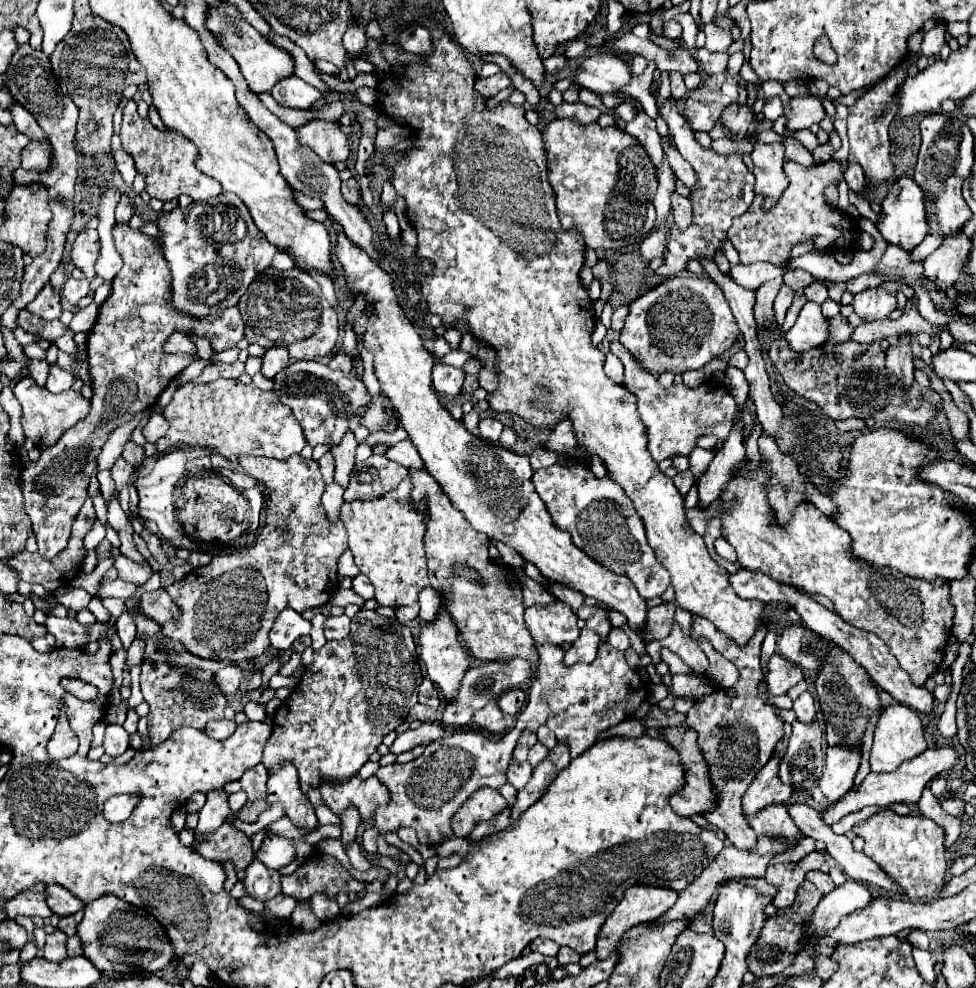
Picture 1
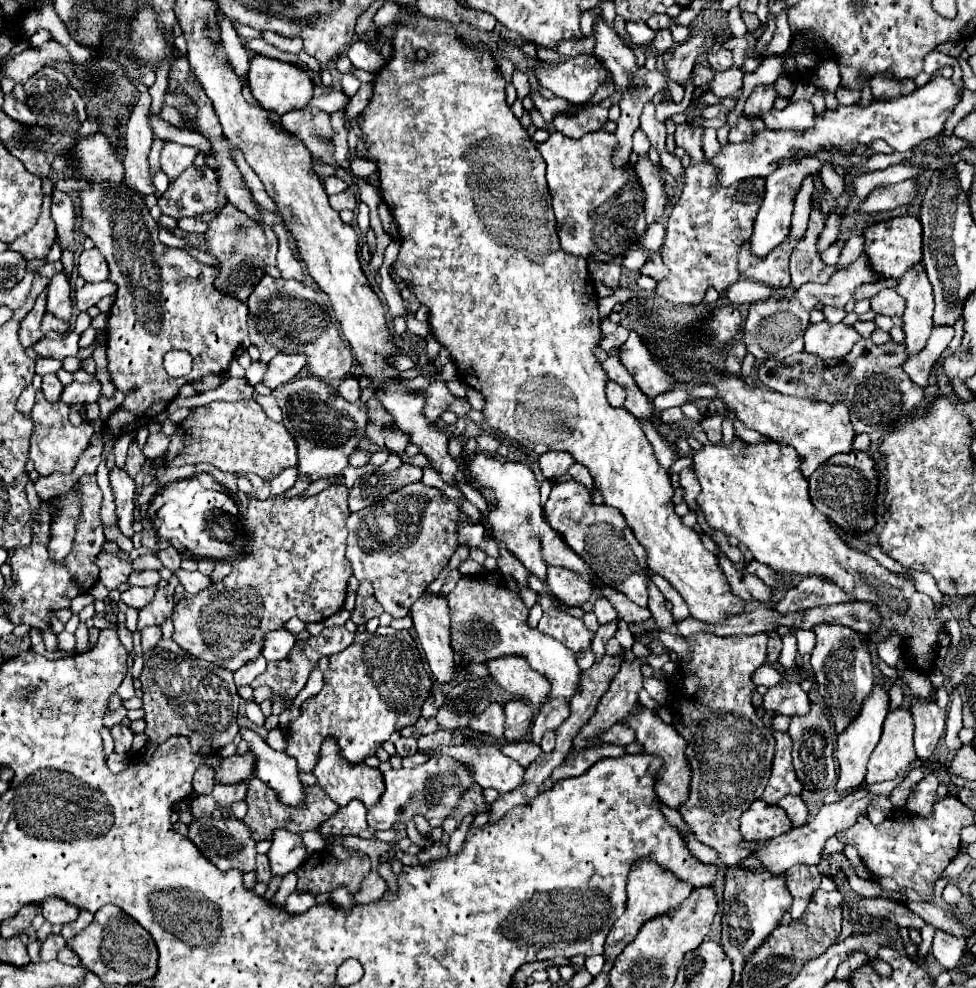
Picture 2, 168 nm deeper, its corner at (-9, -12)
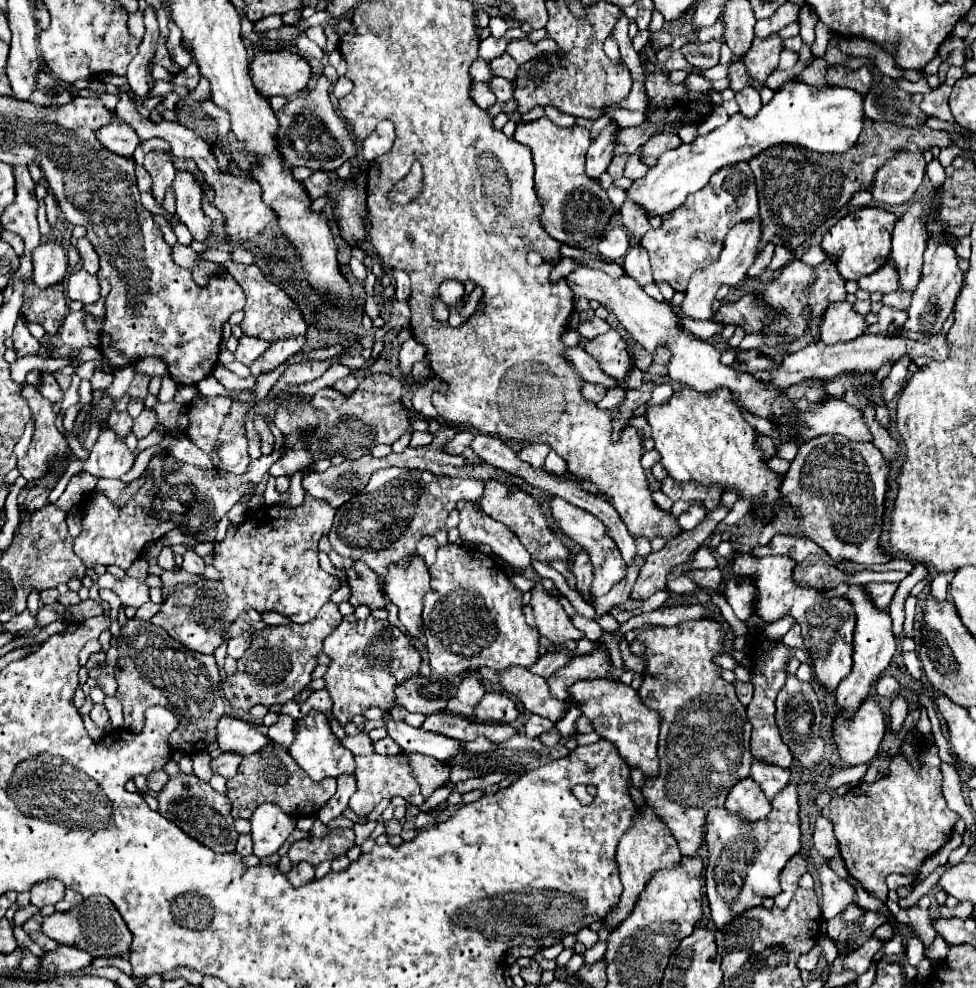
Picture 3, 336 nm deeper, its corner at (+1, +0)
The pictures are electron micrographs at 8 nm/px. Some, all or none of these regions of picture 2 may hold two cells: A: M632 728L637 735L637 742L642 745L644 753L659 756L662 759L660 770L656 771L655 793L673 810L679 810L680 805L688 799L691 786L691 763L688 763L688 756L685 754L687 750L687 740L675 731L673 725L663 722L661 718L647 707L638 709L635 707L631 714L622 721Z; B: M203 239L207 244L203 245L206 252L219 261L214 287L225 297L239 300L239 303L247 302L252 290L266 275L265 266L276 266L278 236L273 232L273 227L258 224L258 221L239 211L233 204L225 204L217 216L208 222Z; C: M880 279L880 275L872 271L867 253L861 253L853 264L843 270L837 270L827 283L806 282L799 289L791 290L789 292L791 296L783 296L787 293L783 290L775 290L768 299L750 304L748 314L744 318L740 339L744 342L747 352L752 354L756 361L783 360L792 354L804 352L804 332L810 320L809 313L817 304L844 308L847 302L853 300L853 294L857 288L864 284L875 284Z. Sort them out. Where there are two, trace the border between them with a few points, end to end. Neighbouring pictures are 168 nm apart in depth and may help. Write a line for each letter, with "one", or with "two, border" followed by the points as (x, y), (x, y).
A: one
B: one
C: one

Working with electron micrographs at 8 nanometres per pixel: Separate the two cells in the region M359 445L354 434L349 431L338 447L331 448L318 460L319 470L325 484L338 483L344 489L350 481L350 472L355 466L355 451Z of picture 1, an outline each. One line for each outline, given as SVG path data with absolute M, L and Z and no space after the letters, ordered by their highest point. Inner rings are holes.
M349 431L344 435L344 439L338 447L331 448L331 453L335 459L334 483L338 483L344 489L347 488L350 472L355 466L355 451L358 445L354 434Z
M326 452L322 458L318 460L319 470L322 474L323 480L325 484L334 483L334 475L335 475L335 459L334 455L331 452Z

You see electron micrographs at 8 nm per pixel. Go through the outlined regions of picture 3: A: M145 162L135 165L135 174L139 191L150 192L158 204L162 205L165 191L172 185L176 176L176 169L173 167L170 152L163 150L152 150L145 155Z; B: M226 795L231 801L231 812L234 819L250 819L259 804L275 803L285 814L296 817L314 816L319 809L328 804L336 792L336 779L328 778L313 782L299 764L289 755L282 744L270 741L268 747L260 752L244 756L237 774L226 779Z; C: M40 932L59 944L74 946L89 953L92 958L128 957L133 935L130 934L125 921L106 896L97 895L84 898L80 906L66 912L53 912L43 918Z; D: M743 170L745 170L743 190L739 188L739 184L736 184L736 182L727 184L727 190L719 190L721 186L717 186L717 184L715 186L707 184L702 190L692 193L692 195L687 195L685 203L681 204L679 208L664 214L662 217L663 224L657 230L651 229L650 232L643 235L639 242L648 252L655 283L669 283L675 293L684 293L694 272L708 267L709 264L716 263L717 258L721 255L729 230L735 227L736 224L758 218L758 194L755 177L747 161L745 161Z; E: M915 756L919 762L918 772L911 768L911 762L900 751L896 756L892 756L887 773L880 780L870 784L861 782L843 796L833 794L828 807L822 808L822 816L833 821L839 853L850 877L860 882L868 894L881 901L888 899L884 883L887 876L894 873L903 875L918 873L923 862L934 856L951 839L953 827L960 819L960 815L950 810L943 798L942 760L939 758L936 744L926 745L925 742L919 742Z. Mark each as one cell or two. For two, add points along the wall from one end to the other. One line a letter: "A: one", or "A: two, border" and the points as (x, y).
A: two, border (142, 164), (150, 176), (152, 192)
B: one
C: one
D: one
E: one

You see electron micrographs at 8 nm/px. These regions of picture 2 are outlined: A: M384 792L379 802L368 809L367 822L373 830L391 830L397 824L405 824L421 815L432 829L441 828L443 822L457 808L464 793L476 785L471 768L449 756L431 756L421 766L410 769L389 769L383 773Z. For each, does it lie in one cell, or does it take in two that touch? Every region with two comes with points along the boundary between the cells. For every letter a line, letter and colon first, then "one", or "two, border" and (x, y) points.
A: one

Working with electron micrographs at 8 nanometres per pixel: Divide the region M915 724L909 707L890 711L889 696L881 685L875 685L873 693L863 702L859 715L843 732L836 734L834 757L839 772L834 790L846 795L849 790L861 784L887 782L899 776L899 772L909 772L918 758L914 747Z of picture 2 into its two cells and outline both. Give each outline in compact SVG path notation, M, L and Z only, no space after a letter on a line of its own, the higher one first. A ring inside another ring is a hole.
M875 685L873 693L863 702L863 707L860 707L859 715L843 729L843 732L836 734L834 757L839 772L836 775L837 783L834 790L838 794L846 795L849 790L855 790L865 782L867 763L882 736L883 723L888 712L890 712L888 692L881 685Z
M909 707L892 710L887 713L883 723L883 733L879 743L871 753L871 759L867 763L867 773L865 782L867 784L877 784L878 782L887 782L899 776L899 772L909 772L911 765L918 758L914 747L915 724L914 718Z

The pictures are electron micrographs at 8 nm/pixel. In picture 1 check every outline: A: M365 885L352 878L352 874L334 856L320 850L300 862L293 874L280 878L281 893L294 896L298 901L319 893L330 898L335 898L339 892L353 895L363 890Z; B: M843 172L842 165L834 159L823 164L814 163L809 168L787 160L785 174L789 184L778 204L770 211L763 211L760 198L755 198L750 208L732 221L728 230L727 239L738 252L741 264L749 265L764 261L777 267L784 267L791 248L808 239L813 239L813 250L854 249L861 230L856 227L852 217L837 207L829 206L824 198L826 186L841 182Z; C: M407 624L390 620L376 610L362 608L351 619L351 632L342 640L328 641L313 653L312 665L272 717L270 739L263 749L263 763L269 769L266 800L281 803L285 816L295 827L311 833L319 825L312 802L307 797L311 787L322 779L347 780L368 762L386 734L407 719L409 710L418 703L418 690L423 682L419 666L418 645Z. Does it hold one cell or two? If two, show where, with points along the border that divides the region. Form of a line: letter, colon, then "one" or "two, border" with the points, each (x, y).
A: one
B: one
C: two, border (269, 771), (276, 768), (284, 760), (288, 760), (295, 768), (299, 786), (306, 793)

